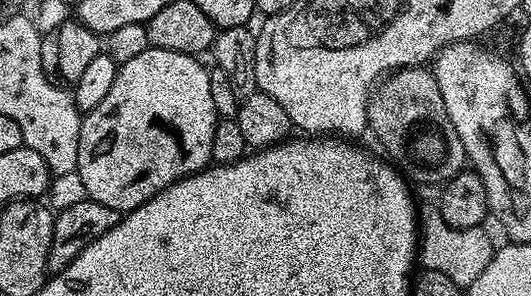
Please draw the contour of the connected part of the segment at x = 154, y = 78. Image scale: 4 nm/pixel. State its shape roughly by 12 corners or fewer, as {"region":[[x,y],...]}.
{"region":[[149,48],[83,114],[75,176],[125,214],[209,168],[191,53]]}

